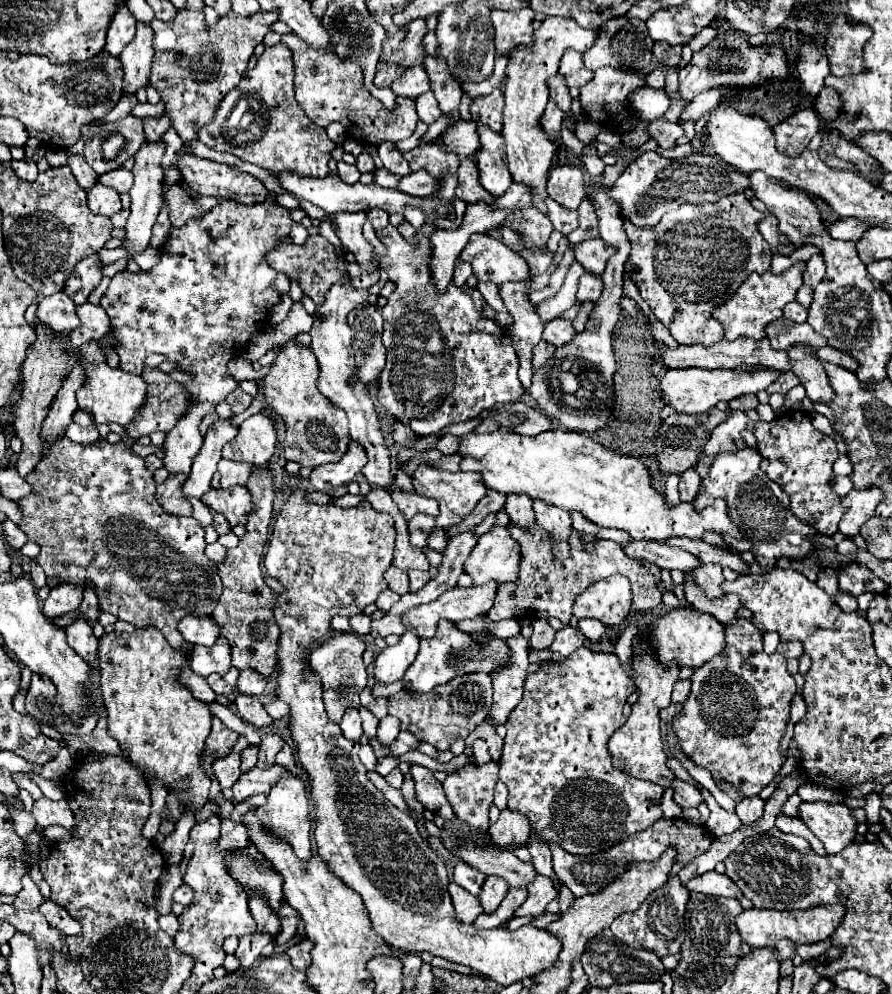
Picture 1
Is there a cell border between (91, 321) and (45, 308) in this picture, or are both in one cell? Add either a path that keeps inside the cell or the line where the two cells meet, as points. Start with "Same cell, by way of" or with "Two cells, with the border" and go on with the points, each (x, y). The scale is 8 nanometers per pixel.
Two cells, with the border (61, 335), (63, 333), (68, 333), (70, 330), (74, 330), (74, 328), (77, 328), (79, 326), (77, 306)

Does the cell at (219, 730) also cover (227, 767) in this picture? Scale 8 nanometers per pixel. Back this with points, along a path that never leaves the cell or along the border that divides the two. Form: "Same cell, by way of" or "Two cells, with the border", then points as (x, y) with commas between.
Two cells, with the border (213, 775), (214, 762), (216, 762), (216, 760), (221, 760), (222, 758), (225, 758), (226, 756), (228, 756), (228, 754), (231, 754), (233, 751)

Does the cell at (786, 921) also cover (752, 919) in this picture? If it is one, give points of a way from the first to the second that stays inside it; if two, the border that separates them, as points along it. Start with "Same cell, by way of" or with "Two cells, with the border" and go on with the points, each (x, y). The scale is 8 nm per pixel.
Same cell, by way of (769, 921)

